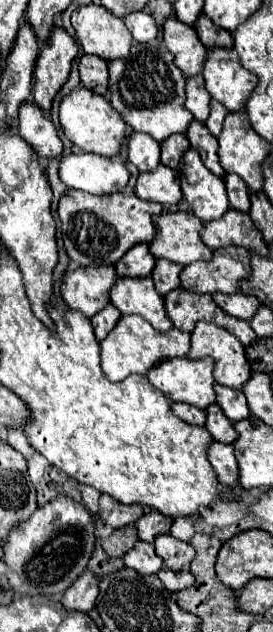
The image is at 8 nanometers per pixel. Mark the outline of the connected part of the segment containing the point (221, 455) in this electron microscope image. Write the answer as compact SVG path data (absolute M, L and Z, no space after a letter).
M215 442L209 448L209 462L217 472L217 478L223 486L237 486L235 478L239 476L237 460L235 460L235 450L231 444Z

